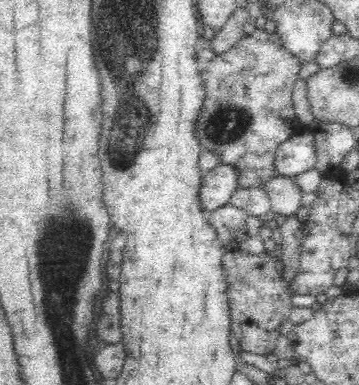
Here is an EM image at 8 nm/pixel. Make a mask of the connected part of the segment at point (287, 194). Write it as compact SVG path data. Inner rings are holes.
M277 175L263 187L269 195L271 211L281 215L295 215L300 209L303 192L291 177Z

